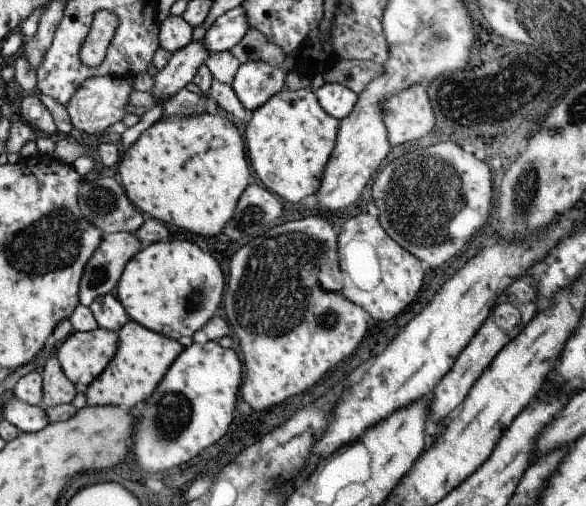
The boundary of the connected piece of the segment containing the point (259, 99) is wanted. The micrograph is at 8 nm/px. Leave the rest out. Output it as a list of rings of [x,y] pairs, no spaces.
[[[245,61],[237,67],[231,91],[245,110],[253,112],[284,86],[285,71],[282,67],[271,67],[263,61]]]

